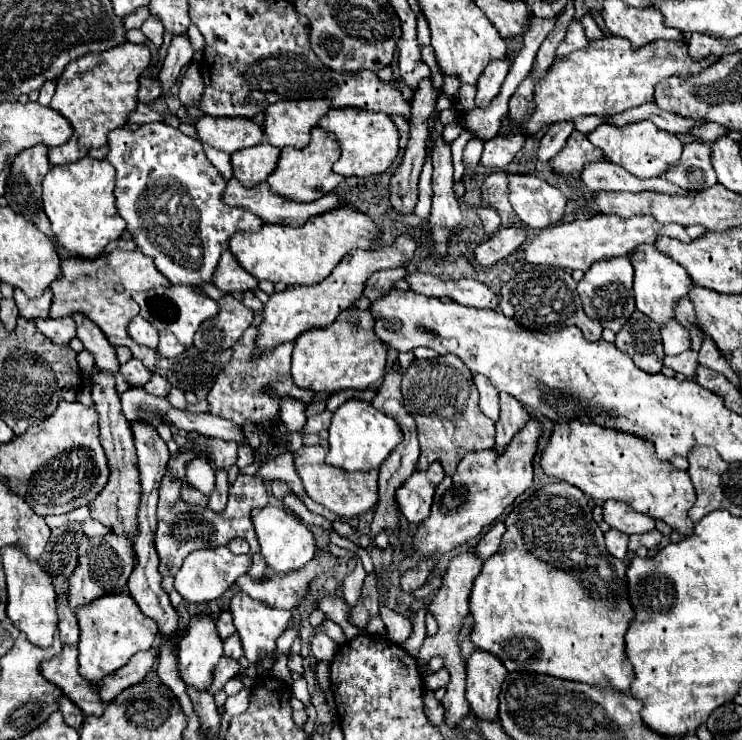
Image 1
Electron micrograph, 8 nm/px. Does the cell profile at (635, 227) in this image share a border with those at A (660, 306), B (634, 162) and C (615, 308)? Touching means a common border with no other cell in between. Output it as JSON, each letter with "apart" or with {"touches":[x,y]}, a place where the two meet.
{"A":{"touches":[641,245]},"B":"apart","C":{"touches":[606,258]}}

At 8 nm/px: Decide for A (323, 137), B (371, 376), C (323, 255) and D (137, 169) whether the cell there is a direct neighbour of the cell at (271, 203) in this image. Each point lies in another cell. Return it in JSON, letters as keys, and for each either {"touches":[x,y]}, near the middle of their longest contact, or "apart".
{"A":{"touches":[295,200]},"B":"apart","C":{"touches":[307,220]},"D":{"touches":[240,207]}}

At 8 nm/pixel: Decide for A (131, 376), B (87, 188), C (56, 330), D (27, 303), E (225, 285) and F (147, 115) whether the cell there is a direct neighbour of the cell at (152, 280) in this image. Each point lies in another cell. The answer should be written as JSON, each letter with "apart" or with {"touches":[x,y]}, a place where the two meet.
{"A":{"touches":[143,365]},"B":{"touches":[84,257]},"C":{"touches":[58,317]},"D":{"touches":[51,301]},"E":"apart","F":"apart"}

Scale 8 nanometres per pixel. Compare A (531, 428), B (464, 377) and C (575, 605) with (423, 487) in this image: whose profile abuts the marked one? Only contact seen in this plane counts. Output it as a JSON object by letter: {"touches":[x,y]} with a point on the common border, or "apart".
{"A":{"touches":[432,502]},"B":{"touches":[431,464]},"C":"apart"}

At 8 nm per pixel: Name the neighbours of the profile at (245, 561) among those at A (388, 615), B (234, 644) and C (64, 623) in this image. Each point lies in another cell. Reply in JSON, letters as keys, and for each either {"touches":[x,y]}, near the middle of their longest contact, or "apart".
{"A":"apart","B":"apart","C":"apart"}

